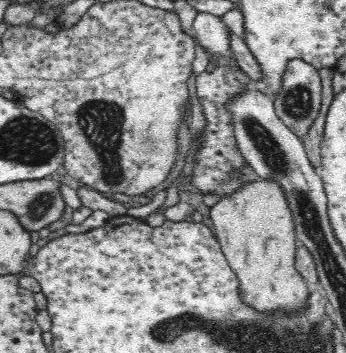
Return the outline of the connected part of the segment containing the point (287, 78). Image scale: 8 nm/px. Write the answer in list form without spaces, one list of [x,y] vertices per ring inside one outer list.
[[[300,58],[289,59],[281,75],[280,87],[275,93],[276,113],[284,124],[302,139],[312,125],[312,120],[318,115],[320,106],[321,79],[318,70]]]

